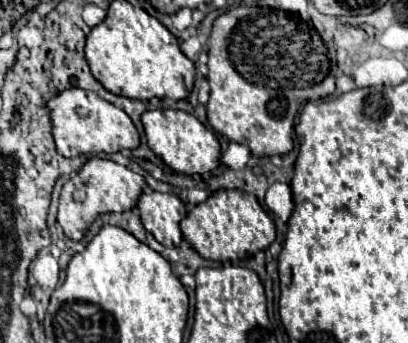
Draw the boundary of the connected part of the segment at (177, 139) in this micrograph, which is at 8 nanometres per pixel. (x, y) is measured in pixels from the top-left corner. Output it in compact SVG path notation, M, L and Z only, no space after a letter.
M169 108L153 110L153 112L145 112L141 122L147 134L149 148L157 156L161 156L171 170L181 174L203 174L215 170L221 164L221 144L217 136L189 112L169 110Z

